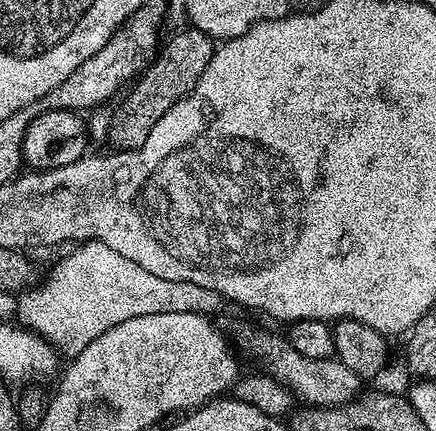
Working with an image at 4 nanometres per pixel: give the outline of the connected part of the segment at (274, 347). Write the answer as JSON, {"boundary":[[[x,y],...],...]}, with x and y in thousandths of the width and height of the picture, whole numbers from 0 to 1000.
{"boundary":[[[553,754],[544,763],[539,800],[555,821],[573,819],[589,828],[601,858],[615,865],[644,893],[661,893],[663,905],[690,921],[702,942],[743,944],[748,940],[784,940],[810,928],[833,903],[833,879],[805,861],[784,838],[764,828],[750,833],[704,833],[704,824],[686,824],[677,805],[651,780],[635,773],[615,773],[608,763],[587,763],[580,754]]]}

